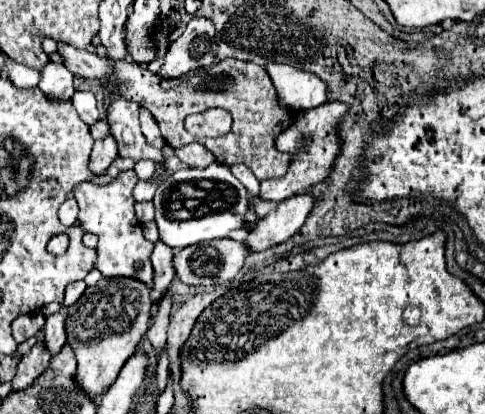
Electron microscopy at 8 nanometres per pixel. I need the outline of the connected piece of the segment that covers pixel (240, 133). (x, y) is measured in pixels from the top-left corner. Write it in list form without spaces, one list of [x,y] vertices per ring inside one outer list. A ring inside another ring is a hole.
[[[58,44],[58,52],[64,58],[64,64],[68,70],[72,70],[74,76],[84,76],[102,82],[104,86],[114,92],[116,96],[128,98],[132,102],[138,102],[142,108],[148,108],[152,116],[156,118],[162,136],[168,146],[182,148],[190,142],[200,142],[206,146],[218,160],[218,164],[234,166],[234,164],[246,164],[258,180],[272,180],[280,178],[288,172],[288,162],[292,156],[288,152],[280,152],[274,148],[276,134],[288,130],[292,122],[296,122],[296,114],[290,108],[284,108],[278,100],[276,88],[268,76],[268,72],[254,64],[244,62],[238,58],[226,58],[216,62],[214,66],[206,66],[200,70],[192,70],[180,78],[160,78],[156,72],[150,72],[148,68],[142,68],[140,64],[130,62],[112,62],[110,58],[100,58],[96,54],[90,54],[88,50],[70,48],[68,44]],[[208,108],[224,108],[232,114],[234,126],[228,132],[228,136],[222,138],[194,138],[184,130],[184,118],[194,112],[204,112]]]

